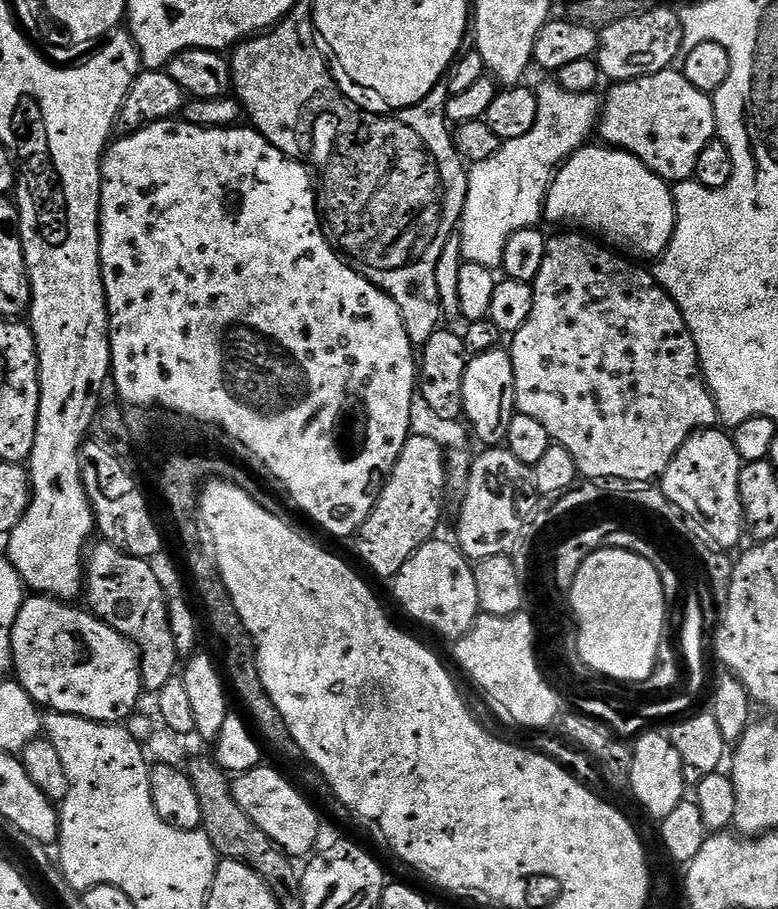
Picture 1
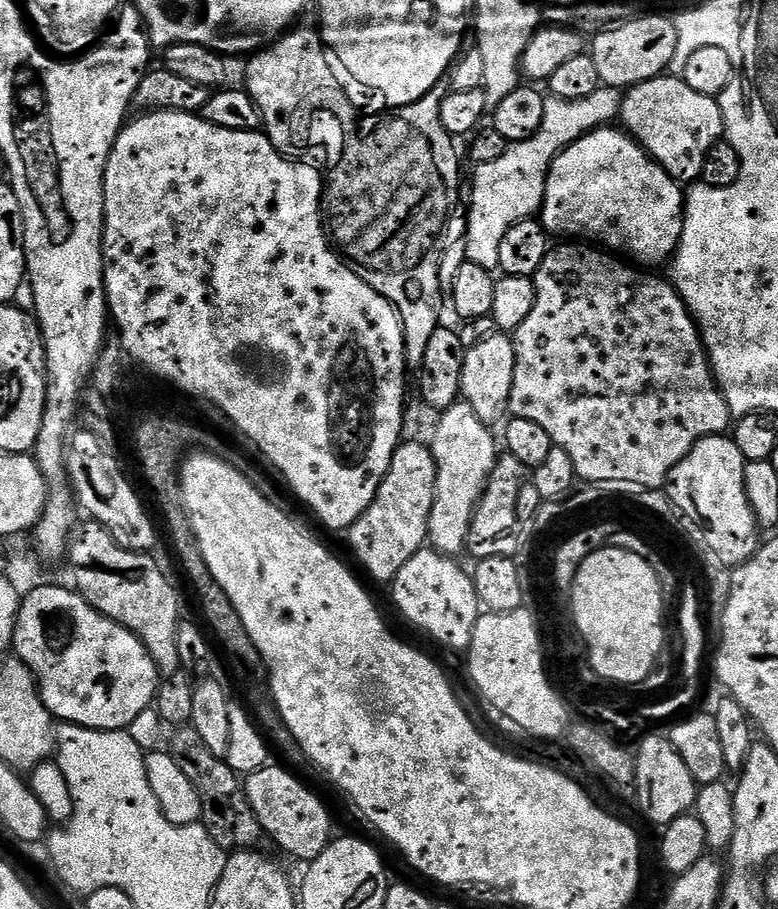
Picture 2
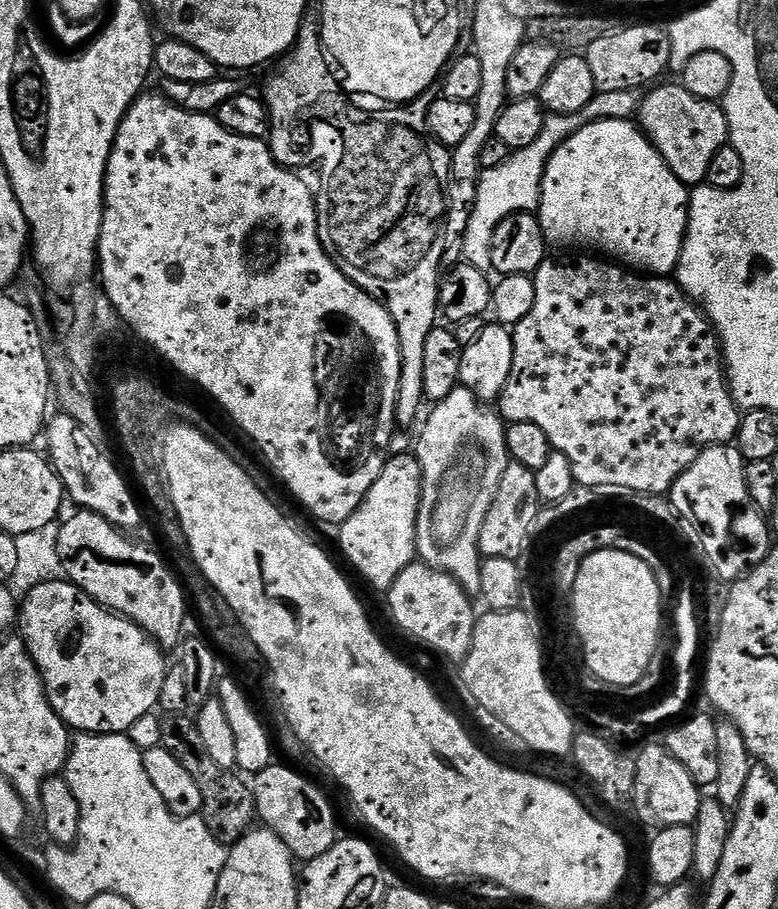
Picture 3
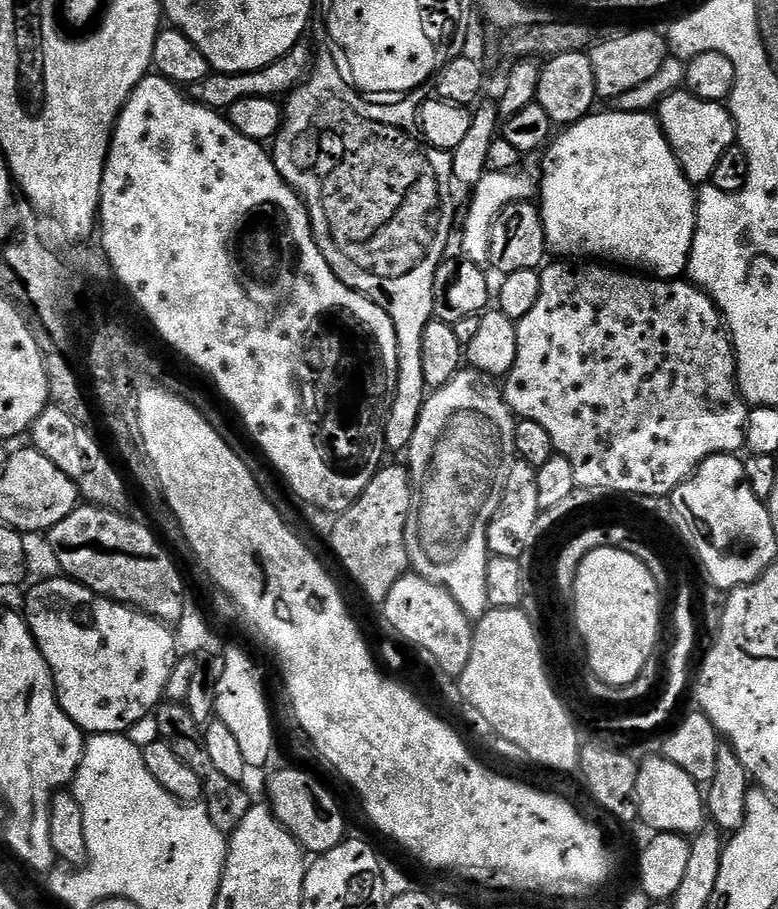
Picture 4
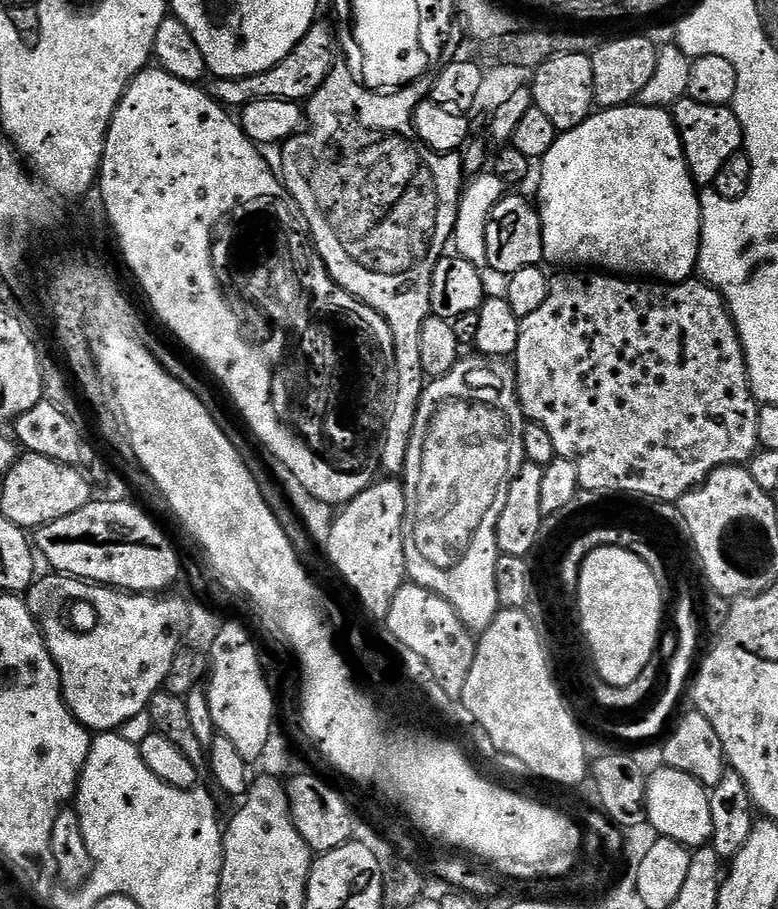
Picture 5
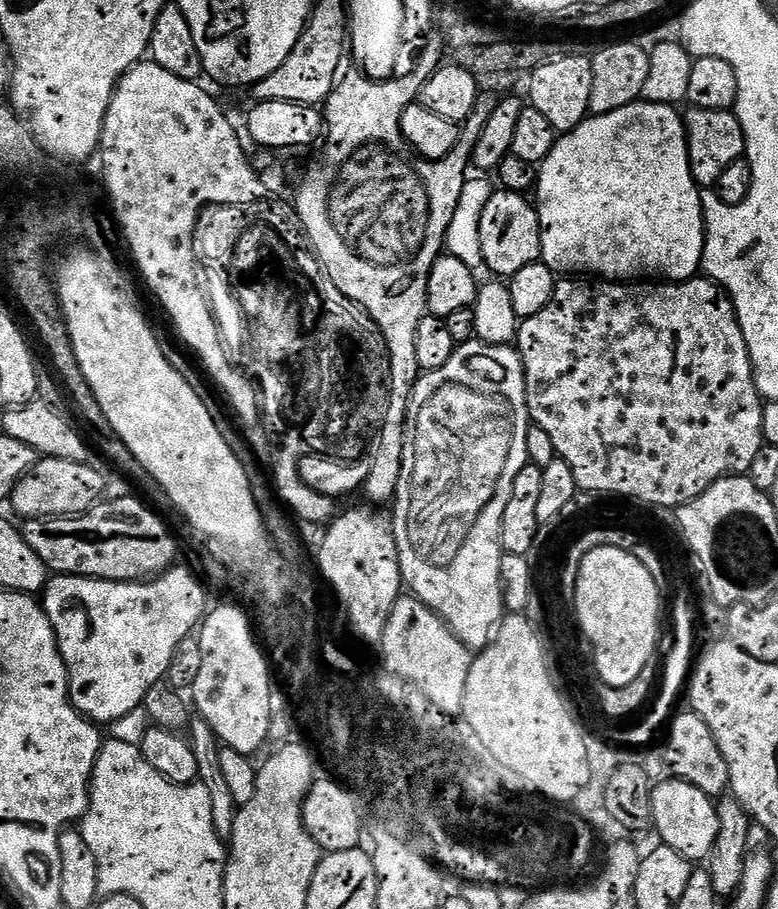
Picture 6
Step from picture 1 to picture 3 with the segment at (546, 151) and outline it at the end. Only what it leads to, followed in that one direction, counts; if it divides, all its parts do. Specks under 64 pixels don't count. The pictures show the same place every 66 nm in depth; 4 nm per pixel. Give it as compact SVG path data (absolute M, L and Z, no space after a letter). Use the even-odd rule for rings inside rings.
M637 90L597 92L590 106L578 110L578 114L545 115L542 134L538 134L534 146L517 148L509 155L506 162L502 162L502 166L483 169L480 181L476 184L474 210L466 226L463 259L473 264L478 270L488 272L492 266L494 230L498 230L500 223L510 218L515 212L535 213L539 209L544 165L550 162L556 147L572 137L578 130L582 130L587 124L593 124L595 120L632 120L640 111L641 99L641 93Z

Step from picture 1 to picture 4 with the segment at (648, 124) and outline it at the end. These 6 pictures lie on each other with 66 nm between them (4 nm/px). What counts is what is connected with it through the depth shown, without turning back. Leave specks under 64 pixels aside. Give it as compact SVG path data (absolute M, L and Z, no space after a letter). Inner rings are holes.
M677 90L665 96L658 105L658 119L682 166L684 177L693 186L707 185L714 174L714 166L718 166L718 158L722 158L722 154L726 154L726 150L737 143L736 123L732 120L731 111L719 100L703 100L687 90Z

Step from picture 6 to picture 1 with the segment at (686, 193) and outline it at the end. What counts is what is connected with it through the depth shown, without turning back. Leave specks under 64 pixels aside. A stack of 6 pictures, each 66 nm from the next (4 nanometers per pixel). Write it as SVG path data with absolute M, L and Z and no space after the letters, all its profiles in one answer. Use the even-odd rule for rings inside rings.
M611 146L592 147L580 148L560 165L544 200L543 219L552 224L564 224L560 226L568 230L583 230L633 261L655 261L668 249L676 225L676 197L669 181L654 174L654 170L647 168L634 154Z

